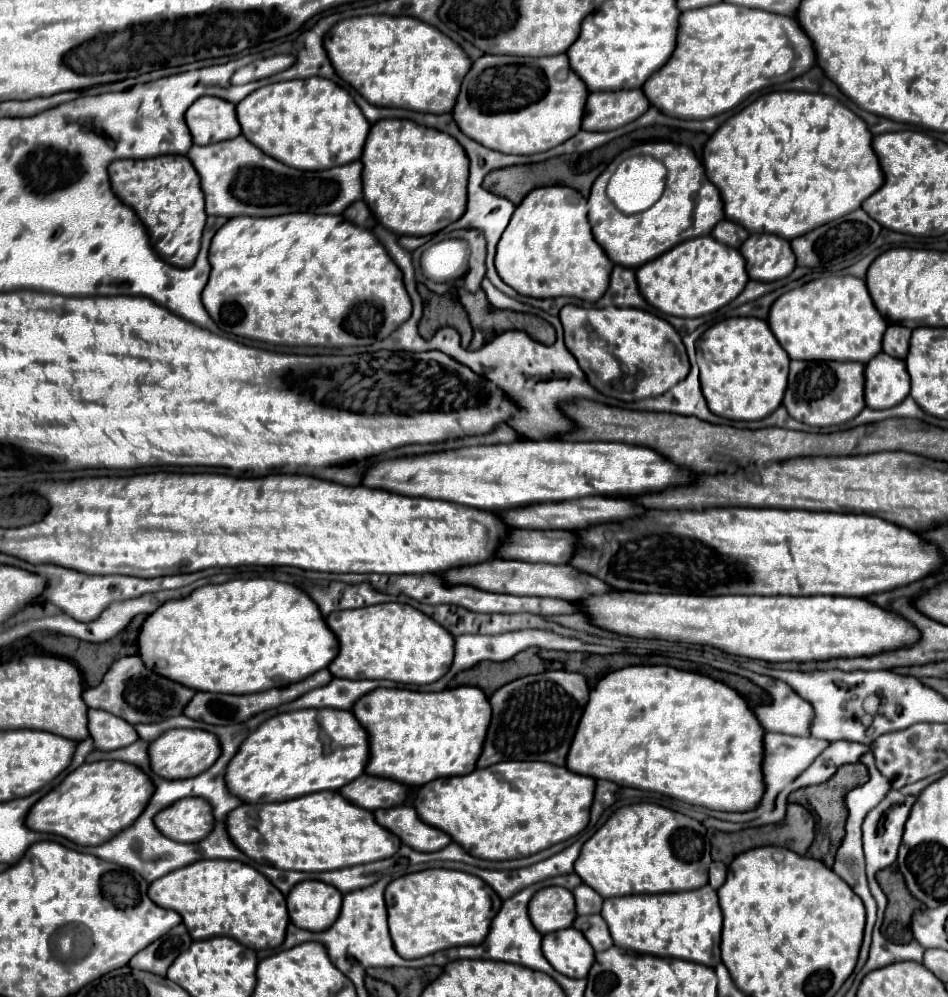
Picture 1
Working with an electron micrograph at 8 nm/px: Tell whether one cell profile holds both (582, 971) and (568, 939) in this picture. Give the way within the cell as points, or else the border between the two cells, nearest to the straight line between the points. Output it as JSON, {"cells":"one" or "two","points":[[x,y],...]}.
{"cells":"one","points":[[570,948]]}

